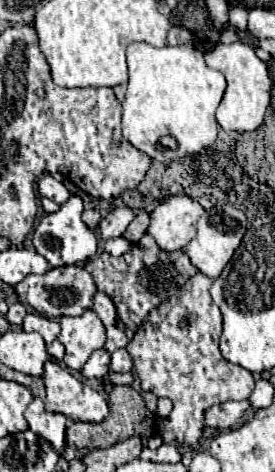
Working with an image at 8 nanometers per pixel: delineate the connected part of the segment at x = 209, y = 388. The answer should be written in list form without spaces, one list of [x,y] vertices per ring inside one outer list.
[[[196,273],[194,277],[190,277],[190,281],[184,283],[172,297],[168,297],[166,301],[162,301],[158,307],[154,307],[148,313],[146,323],[138,327],[138,331],[134,333],[126,347],[133,361],[131,373],[139,379],[142,391],[150,391],[158,397],[168,397],[174,403],[174,409],[166,419],[166,429],[160,435],[164,443],[170,443],[172,439],[176,439],[178,443],[188,443],[188,445],[196,443],[204,429],[204,411],[210,405],[218,405],[230,399],[234,401],[248,399],[254,389],[252,373],[226,361],[220,355],[218,337],[222,333],[222,313],[212,303],[210,285],[212,285],[212,279],[206,277],[204,273]]]

